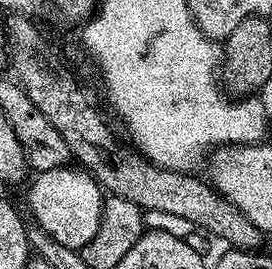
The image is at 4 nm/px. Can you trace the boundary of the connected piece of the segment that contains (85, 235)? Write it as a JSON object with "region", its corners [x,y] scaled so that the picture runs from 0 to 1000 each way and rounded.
{"region":[[[257,613],[147,628],[99,721],[99,766],[129,807],[125,836],[162,870],[290,937],[357,870],[386,721],[338,647],[301,625],[261,628]]]}

